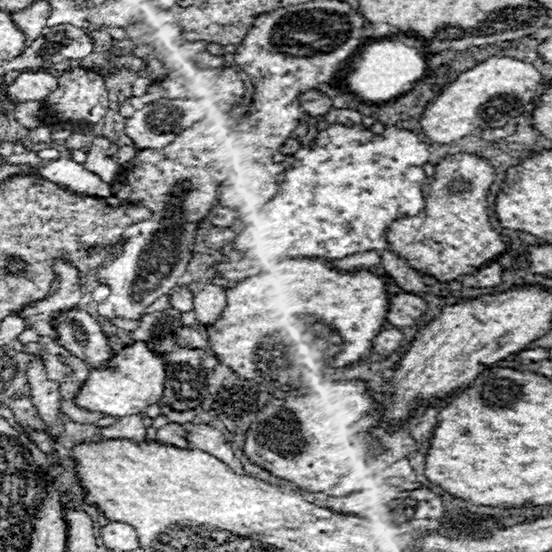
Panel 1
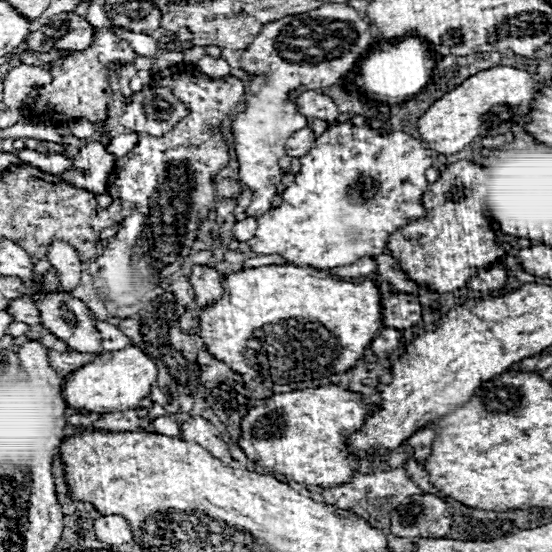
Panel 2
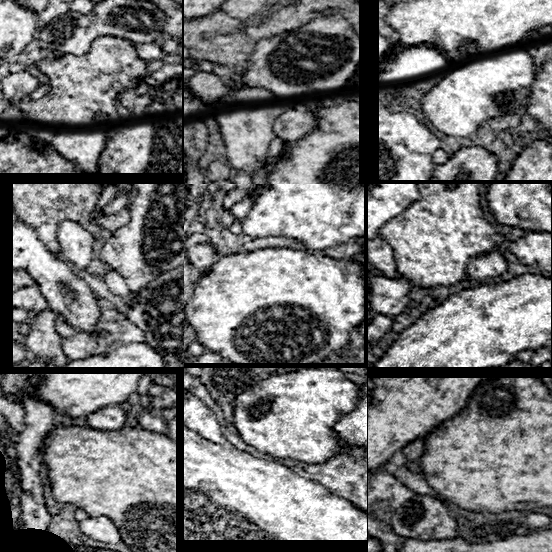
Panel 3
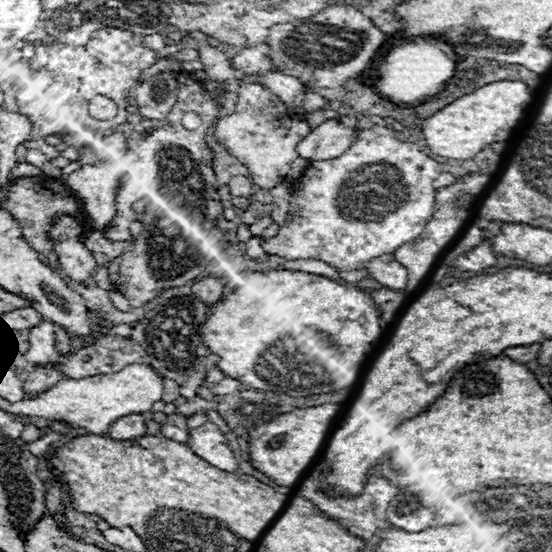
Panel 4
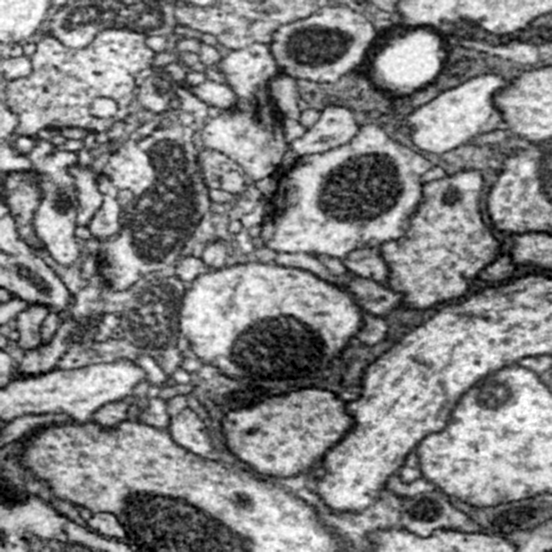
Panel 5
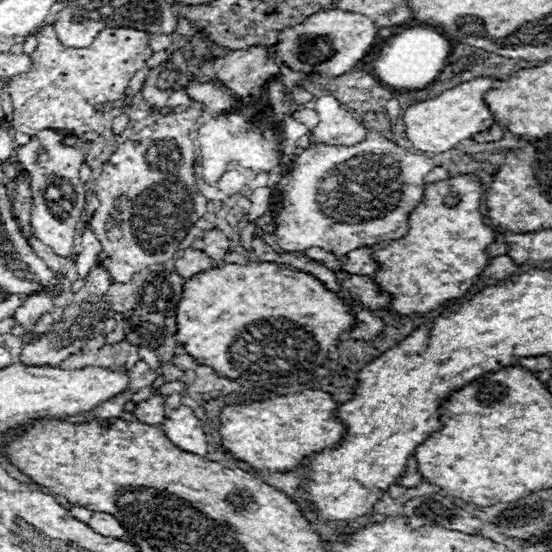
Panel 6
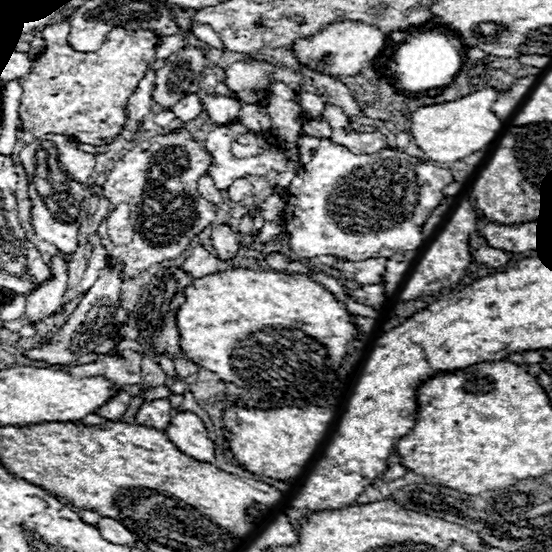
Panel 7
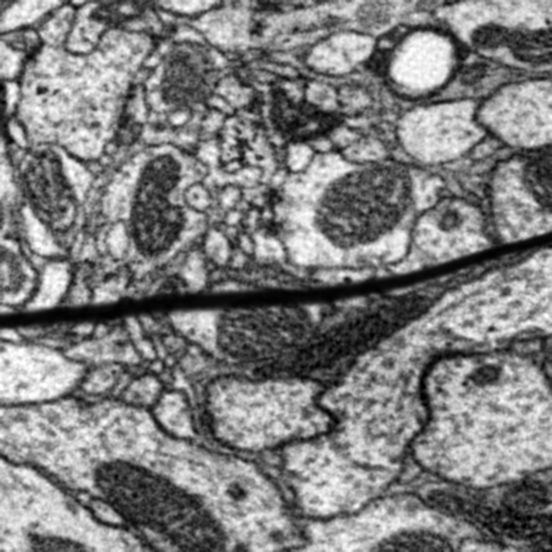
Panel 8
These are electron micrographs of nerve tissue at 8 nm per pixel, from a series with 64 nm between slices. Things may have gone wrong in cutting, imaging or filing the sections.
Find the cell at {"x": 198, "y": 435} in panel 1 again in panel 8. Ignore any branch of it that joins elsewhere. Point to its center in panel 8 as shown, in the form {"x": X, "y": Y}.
{"x": 173, "y": 412}

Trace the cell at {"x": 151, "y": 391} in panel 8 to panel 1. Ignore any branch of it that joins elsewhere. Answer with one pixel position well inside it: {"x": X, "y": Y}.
{"x": 172, "y": 434}

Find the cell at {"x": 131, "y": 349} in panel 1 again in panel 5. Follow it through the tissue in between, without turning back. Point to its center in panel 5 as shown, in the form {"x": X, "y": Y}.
{"x": 79, "y": 393}

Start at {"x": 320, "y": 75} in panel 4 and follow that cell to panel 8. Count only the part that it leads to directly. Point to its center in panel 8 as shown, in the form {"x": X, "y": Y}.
{"x": 341, "y": 55}

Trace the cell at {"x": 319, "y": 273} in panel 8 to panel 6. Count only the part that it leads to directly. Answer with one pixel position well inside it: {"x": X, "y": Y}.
{"x": 360, "y": 262}

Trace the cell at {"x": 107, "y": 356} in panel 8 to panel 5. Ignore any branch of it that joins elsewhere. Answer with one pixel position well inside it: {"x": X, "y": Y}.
{"x": 113, "y": 350}

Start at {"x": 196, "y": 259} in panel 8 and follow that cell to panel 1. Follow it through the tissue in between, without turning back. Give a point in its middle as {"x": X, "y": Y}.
{"x": 183, "y": 300}

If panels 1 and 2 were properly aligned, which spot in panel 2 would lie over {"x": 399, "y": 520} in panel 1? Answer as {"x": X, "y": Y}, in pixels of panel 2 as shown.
{"x": 405, "y": 525}

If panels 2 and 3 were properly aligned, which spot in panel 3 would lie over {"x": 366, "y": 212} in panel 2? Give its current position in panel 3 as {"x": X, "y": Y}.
{"x": 359, "y": 190}

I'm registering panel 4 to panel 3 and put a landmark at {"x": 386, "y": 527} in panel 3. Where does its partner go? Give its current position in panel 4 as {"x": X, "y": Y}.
{"x": 378, "y": 520}

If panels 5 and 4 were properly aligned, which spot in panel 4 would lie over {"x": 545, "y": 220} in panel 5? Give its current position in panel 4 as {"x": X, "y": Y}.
{"x": 526, "y": 206}

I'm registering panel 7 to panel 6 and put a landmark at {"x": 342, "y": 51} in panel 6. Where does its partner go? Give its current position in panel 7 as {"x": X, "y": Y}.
{"x": 351, "y": 58}

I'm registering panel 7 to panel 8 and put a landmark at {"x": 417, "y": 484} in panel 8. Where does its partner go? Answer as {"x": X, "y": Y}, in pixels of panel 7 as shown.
{"x": 403, "y": 486}

